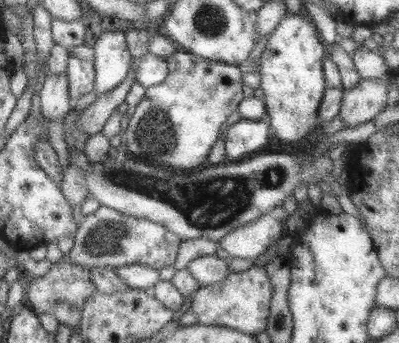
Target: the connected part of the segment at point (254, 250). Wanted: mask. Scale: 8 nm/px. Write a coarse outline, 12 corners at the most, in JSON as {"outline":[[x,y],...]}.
{"outline":[[281,204],[225,234],[229,258],[257,259],[280,238]]}

